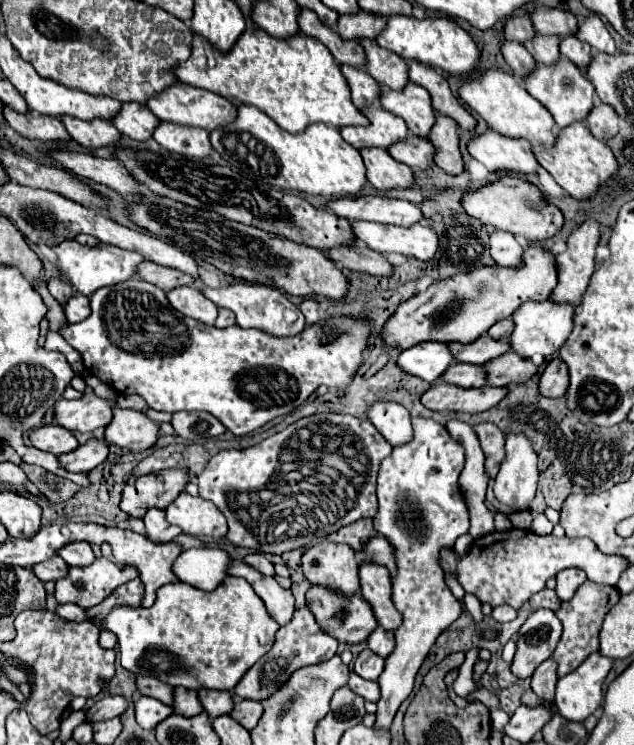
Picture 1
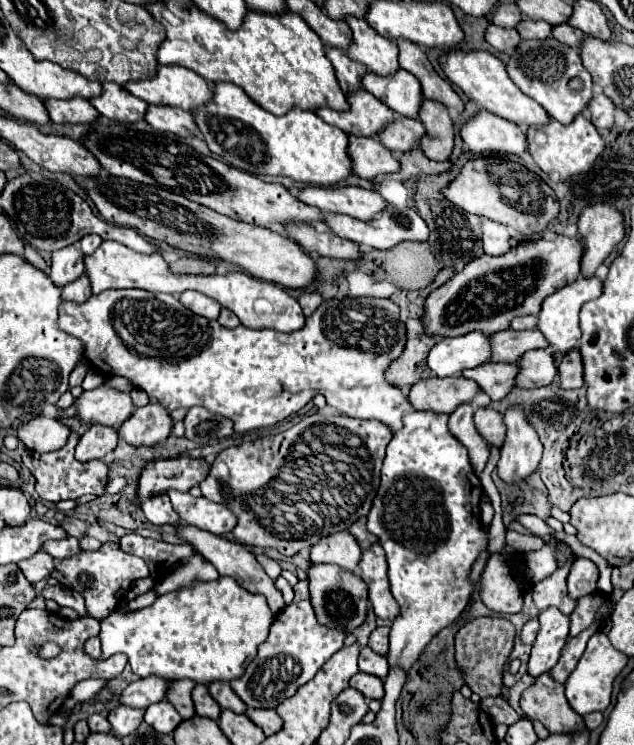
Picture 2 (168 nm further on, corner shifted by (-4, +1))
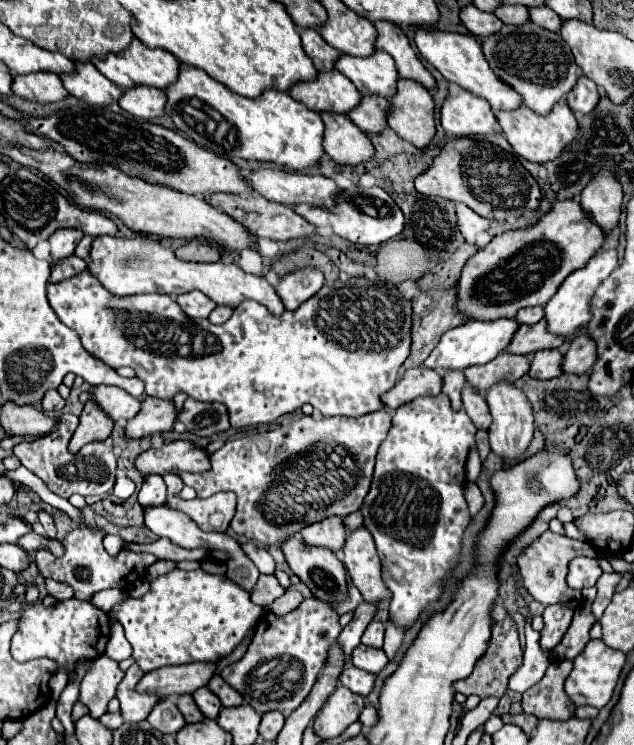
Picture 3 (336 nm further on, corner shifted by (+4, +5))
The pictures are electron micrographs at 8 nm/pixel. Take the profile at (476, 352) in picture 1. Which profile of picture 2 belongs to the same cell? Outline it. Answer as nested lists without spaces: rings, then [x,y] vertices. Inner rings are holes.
[[[505,330],[491,336],[491,362],[517,362],[525,352],[547,348],[547,340],[539,330]]]

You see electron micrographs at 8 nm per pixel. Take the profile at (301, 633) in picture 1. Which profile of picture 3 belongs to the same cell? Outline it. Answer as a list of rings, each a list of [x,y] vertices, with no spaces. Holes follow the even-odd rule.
[[[305,598],[303,604],[283,618],[273,612],[265,614],[255,628],[255,636],[243,658],[229,664],[221,676],[243,696],[243,702],[259,714],[269,710],[291,712],[311,692],[317,674],[325,666],[329,646],[337,640],[339,632],[337,612],[315,598]]]

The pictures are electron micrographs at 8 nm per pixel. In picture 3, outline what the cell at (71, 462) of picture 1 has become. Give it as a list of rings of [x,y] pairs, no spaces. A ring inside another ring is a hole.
[[[89,400],[83,408],[83,414],[79,416],[79,426],[69,442],[69,452],[77,454],[85,444],[107,440],[111,430],[113,430],[111,418],[93,400]]]

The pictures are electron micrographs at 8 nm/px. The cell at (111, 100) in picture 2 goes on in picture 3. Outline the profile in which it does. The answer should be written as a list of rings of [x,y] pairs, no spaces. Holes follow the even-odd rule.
[[[75,62],[77,70],[75,76],[61,76],[63,86],[67,92],[79,100],[83,100],[89,106],[109,106],[119,102],[121,88],[115,86],[111,80],[107,80],[93,64],[89,62]]]

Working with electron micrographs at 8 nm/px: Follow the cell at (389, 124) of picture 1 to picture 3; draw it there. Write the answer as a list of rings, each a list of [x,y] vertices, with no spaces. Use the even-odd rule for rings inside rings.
[[[319,72],[313,82],[299,82],[291,96],[315,112],[335,112],[347,116],[361,104],[361,92],[341,72]]]

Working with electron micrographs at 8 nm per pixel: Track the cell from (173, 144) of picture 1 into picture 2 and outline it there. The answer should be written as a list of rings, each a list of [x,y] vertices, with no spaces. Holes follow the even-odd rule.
[[[149,106],[145,122],[151,124],[155,130],[165,134],[175,134],[179,138],[195,136],[197,126],[193,122],[191,112],[183,112],[181,108],[163,108],[163,106]]]

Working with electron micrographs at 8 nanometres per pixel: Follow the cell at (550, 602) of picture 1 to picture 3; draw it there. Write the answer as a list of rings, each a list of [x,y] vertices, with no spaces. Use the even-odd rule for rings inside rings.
[[[551,530],[543,532],[539,538],[535,538],[519,556],[517,556],[517,564],[521,568],[523,574],[523,584],[527,588],[527,592],[541,604],[549,606],[549,604],[567,604],[571,606],[573,602],[579,606],[581,604],[581,592],[573,590],[567,586],[565,576],[567,576],[567,564],[575,558],[575,556],[597,556],[597,550],[591,548],[591,544],[581,542],[581,540],[573,540],[569,536],[563,534],[555,534]]]

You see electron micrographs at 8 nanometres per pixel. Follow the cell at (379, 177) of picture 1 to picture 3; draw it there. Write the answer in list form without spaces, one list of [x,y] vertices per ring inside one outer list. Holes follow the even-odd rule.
[[[331,112],[321,114],[327,124],[325,148],[327,154],[341,166],[357,166],[375,156],[375,146],[369,136],[361,132],[347,116],[335,116]]]

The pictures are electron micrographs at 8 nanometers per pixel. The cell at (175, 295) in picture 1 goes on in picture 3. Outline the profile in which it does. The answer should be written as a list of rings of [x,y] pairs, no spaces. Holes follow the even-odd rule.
[[[191,290],[187,294],[177,296],[177,304],[183,308],[187,316],[193,316],[193,318],[207,318],[215,308],[215,304],[199,290]]]

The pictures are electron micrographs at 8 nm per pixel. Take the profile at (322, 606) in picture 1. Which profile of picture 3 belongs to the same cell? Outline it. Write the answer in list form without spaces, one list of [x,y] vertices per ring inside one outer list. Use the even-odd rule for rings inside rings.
[[[291,538],[291,540],[283,542],[283,552],[285,552],[285,560],[287,560],[289,568],[293,570],[293,574],[299,576],[299,580],[311,590],[311,594],[317,600],[321,600],[329,606],[337,606],[347,600],[347,572],[345,572],[345,564],[337,558],[337,554],[333,554],[327,548],[307,546],[299,538]]]

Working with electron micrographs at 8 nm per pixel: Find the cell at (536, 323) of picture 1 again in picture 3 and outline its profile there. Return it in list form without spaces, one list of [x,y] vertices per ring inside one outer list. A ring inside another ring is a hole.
[[[603,250],[599,254],[595,254],[585,268],[579,268],[575,272],[571,272],[563,284],[559,286],[557,294],[545,304],[545,322],[547,322],[547,332],[557,334],[557,336],[571,336],[573,332],[581,330],[587,326],[589,316],[589,300],[595,294],[595,288],[601,284],[601,280],[605,280],[617,266],[617,252],[615,250]]]

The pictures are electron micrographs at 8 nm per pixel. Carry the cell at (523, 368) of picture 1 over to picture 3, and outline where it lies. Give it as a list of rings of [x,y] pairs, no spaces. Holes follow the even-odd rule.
[[[539,350],[531,356],[529,376],[535,380],[549,380],[561,374],[561,350]]]

